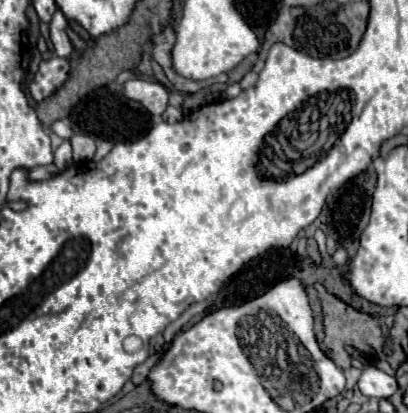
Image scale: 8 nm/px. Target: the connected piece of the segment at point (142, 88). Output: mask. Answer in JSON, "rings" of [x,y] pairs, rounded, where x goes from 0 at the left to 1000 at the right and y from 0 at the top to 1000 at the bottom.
{"rings":[[[319,189],[299,203],[299,223],[309,237],[343,247],[377,281],[397,281],[412,262],[412,218],[387,196]]]}

